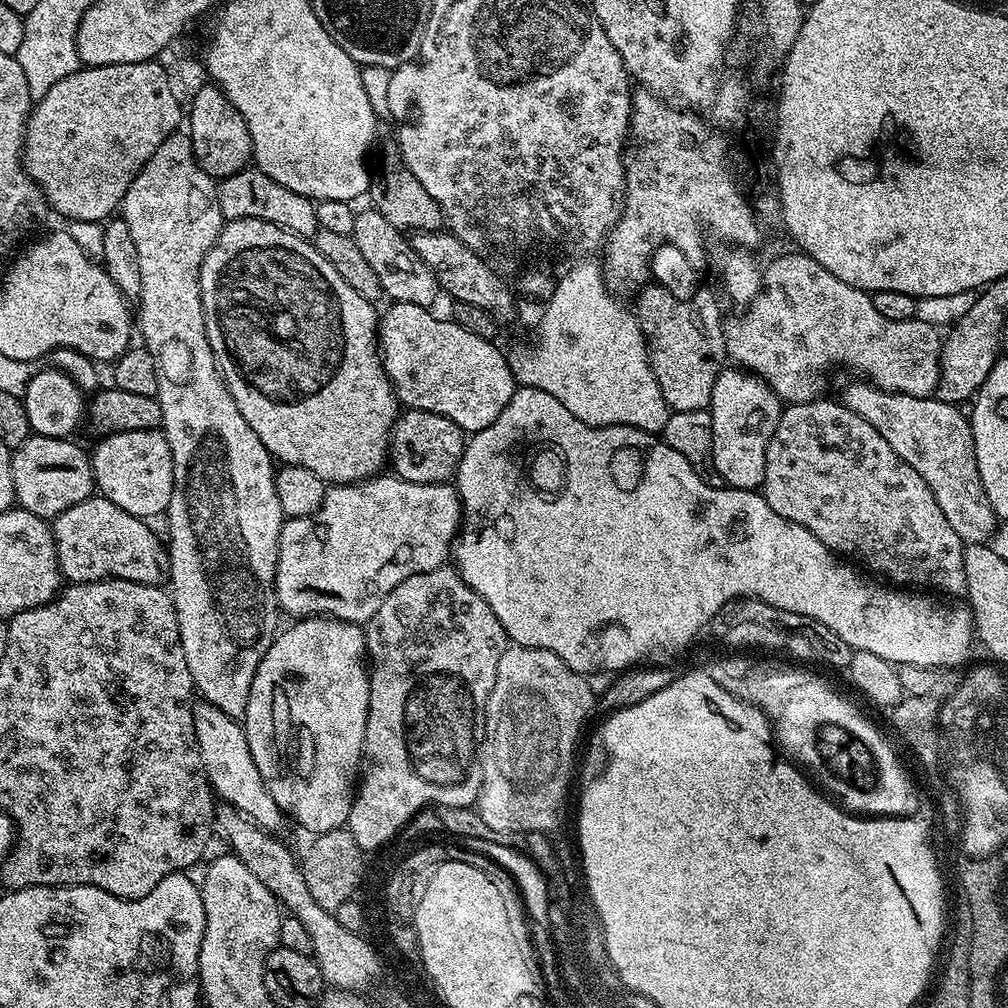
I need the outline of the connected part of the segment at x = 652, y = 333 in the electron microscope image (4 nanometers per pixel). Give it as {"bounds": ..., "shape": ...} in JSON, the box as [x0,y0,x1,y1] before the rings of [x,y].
{"bounds":[634,286,726,412],"shape":[[[647,286],[641,288],[635,300],[634,315],[648,344],[648,361],[654,370],[654,378],[658,378],[658,390],[662,390],[662,398],[666,398],[669,409],[681,412],[707,408],[714,394],[714,382],[726,364],[721,337],[708,332],[706,338],[692,338],[686,348],[676,346],[680,340],[654,330],[654,302],[650,302],[650,289]]]}

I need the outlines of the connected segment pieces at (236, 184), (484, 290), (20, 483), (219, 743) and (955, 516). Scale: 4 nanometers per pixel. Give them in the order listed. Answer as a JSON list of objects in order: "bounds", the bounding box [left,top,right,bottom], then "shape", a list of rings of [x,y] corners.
[{"bounds":[216,166,320,238],"shape":[[[249,166],[233,176],[223,177],[216,185],[216,197],[225,221],[265,220],[305,238],[315,237],[320,227],[313,201],[307,200],[302,194],[294,194],[294,190],[286,190],[286,186],[278,186],[278,182],[255,166]]]},{"bounds":[411,230,516,326],"shape":[[[447,230],[438,232],[418,232],[411,237],[412,249],[430,266],[437,284],[445,293],[452,295],[453,301],[470,302],[474,306],[482,306],[486,314],[496,320],[497,325],[504,326],[516,316],[516,304],[512,301],[512,292],[506,281],[491,268],[485,257],[478,255],[470,246],[466,246],[458,237]]]},{"bounds":[12,434,96,518],"shape":[[[29,434],[26,442],[22,442],[22,446],[18,446],[12,452],[12,473],[14,474],[14,490],[16,491],[16,504],[24,508],[30,514],[35,516],[43,516],[45,518],[55,518],[58,514],[62,514],[66,510],[70,510],[70,506],[78,506],[78,502],[85,500],[87,496],[93,495],[96,488],[96,478],[92,475],[92,461],[87,451],[83,452],[78,445],[75,444],[75,439],[65,438],[62,436],[37,436]]]},{"bounds":[192,702,286,833],"shape":[[[200,702],[192,709],[194,718],[194,734],[200,751],[200,761],[204,772],[208,775],[213,793],[223,803],[232,804],[242,814],[246,814],[264,831],[279,833],[279,828],[286,823],[286,817],[280,811],[278,802],[270,798],[270,790],[262,782],[262,774],[258,774],[258,766],[254,766],[254,758],[250,754],[250,746],[246,742],[243,723],[237,717],[222,714],[218,706]]]},{"bounds":[843,378,998,544],"shape":[[[863,378],[853,381],[844,388],[843,404],[854,414],[866,418],[866,422],[890,442],[894,454],[922,474],[922,482],[926,482],[934,498],[938,498],[946,522],[954,526],[954,534],[970,544],[991,541],[998,517],[980,481],[969,417],[965,413],[963,416],[955,404],[926,396],[914,398],[910,394],[887,392]]]}]

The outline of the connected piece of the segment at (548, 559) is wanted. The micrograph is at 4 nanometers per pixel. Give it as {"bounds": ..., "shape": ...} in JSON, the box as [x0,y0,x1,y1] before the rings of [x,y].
{"bounds":[454,387,974,674],"shape":[[[517,387],[510,402],[506,402],[502,414],[498,414],[498,418],[494,418],[494,422],[481,432],[471,433],[464,445],[460,465],[456,467],[454,487],[460,496],[462,509],[462,523],[454,545],[454,564],[461,578],[488,603],[490,610],[494,610],[513,645],[550,650],[558,654],[558,658],[562,658],[570,670],[581,674],[620,674],[645,662],[663,665],[671,656],[678,655],[703,628],[705,631],[709,627],[714,614],[723,604],[741,598],[761,600],[770,606],[778,606],[778,610],[790,610],[794,614],[814,618],[822,622],[822,626],[834,630],[834,634],[838,634],[838,638],[842,638],[842,642],[855,651],[878,654],[878,658],[886,658],[897,666],[913,663],[914,666],[922,667],[957,667],[963,665],[963,660],[968,656],[968,639],[973,639],[974,625],[967,607],[940,608],[936,601],[939,599],[931,595],[885,586],[867,575],[859,576],[851,563],[822,546],[822,542],[818,542],[818,538],[814,538],[806,526],[798,526],[798,522],[790,522],[774,514],[759,491],[710,486],[697,474],[694,466],[690,466],[690,462],[686,462],[686,458],[682,458],[682,454],[678,454],[678,450],[670,447],[659,435],[621,424],[601,428],[590,426],[574,418],[574,414],[570,414],[570,410],[566,410],[566,406],[562,406],[554,394],[546,394],[546,390]]]}

